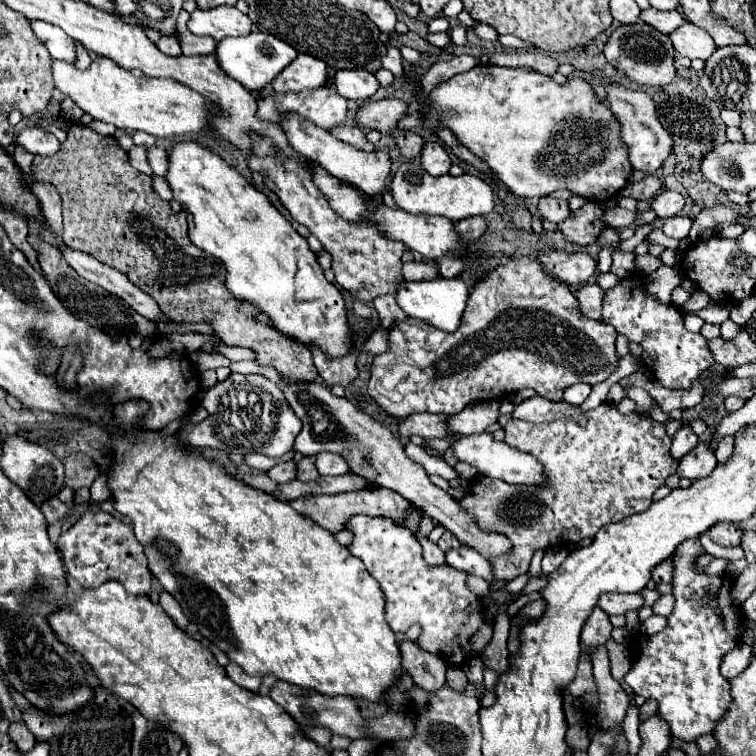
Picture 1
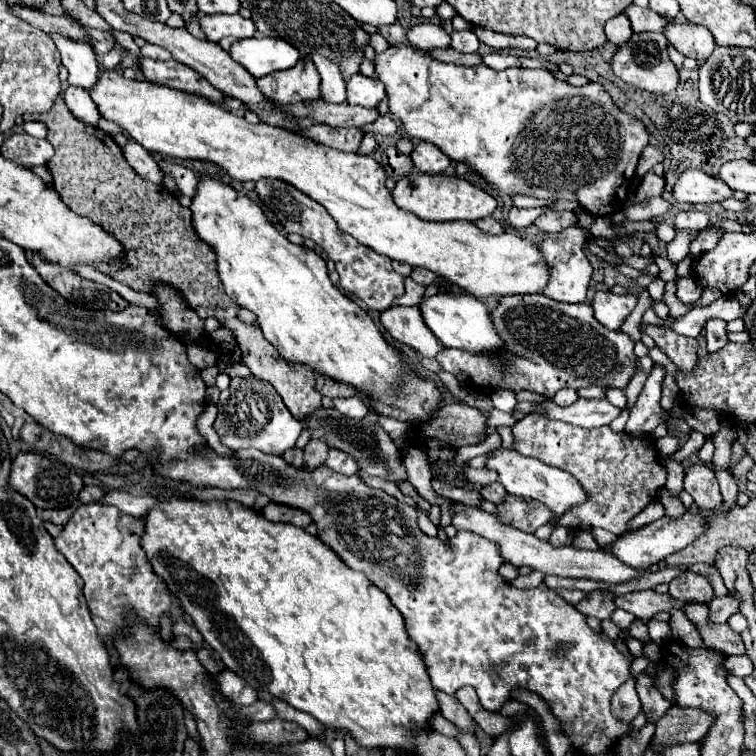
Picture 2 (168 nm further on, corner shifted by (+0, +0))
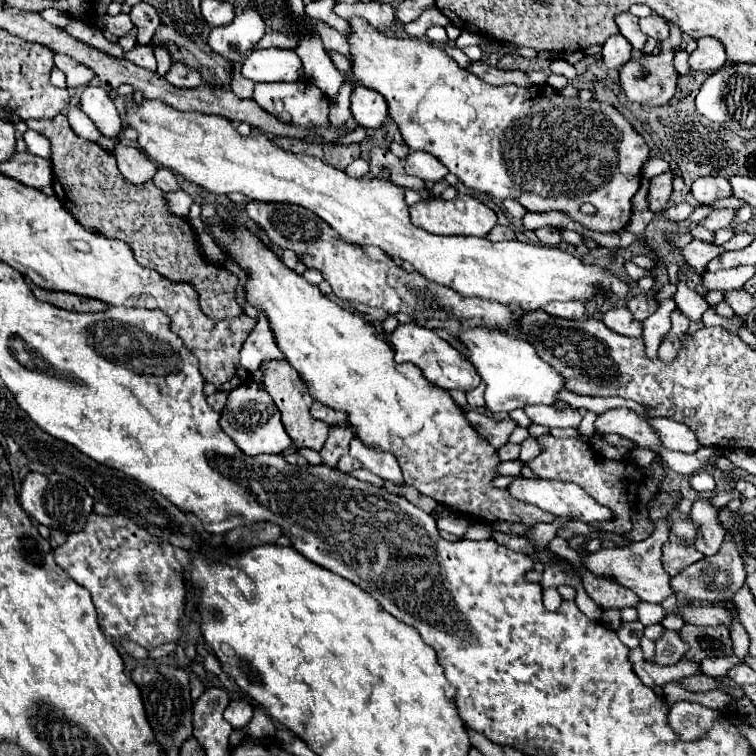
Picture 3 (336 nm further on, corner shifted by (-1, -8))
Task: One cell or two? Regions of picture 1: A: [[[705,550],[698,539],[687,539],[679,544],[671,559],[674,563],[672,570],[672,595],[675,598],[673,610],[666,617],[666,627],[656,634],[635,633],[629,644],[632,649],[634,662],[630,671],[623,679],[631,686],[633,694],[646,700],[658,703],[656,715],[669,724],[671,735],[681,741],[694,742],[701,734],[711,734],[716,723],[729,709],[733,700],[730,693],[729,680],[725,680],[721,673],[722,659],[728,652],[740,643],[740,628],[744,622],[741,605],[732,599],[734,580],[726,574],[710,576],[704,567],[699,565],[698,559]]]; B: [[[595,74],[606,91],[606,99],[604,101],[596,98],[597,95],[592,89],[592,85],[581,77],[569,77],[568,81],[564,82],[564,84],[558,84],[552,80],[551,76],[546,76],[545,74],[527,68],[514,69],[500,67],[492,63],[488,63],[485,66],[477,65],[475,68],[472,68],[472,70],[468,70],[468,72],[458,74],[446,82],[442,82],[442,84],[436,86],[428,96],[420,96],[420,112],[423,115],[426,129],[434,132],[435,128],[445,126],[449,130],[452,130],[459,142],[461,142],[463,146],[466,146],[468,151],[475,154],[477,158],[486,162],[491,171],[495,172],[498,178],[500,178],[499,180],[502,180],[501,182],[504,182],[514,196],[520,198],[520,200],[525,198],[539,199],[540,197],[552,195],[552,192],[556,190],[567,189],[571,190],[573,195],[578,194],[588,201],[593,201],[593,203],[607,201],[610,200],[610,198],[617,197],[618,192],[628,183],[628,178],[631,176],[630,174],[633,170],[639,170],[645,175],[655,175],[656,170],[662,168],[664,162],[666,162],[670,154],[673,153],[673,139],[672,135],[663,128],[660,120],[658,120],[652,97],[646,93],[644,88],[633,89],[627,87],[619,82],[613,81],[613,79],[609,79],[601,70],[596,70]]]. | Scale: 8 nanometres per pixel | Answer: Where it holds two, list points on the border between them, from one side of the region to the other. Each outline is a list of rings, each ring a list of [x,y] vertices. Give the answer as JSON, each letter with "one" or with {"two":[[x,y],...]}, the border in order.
{"A":"one","B":{"two":[[604,101],[619,127],[619,137],[626,147],[627,159],[633,169]]}}

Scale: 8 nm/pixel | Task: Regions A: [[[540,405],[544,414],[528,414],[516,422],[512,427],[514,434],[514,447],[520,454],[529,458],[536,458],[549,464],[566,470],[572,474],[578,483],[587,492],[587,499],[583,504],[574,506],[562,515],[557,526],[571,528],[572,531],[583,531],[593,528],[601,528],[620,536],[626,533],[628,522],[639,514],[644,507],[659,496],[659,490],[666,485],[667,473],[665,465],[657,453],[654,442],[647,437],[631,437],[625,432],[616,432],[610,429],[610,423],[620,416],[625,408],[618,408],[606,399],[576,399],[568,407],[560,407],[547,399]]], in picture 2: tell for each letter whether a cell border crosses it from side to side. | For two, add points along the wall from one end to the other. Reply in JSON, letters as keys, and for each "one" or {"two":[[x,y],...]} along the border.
{"A":{"two":[[544,414],[552,419],[566,421],[579,427],[608,426]]}}

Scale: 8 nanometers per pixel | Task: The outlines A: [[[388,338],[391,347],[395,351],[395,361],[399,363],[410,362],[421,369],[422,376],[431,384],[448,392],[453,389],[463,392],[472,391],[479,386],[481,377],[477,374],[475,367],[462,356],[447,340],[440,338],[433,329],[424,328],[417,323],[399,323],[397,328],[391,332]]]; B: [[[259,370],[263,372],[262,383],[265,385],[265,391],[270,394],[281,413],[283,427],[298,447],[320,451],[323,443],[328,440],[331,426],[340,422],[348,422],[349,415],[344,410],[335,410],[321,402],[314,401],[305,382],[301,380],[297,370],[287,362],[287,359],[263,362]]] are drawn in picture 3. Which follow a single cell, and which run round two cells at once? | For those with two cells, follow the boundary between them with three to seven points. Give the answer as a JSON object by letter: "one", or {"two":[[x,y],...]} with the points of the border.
{"A":"one","B":{"two":[[313,400],[309,405],[309,411],[330,426]]}}

